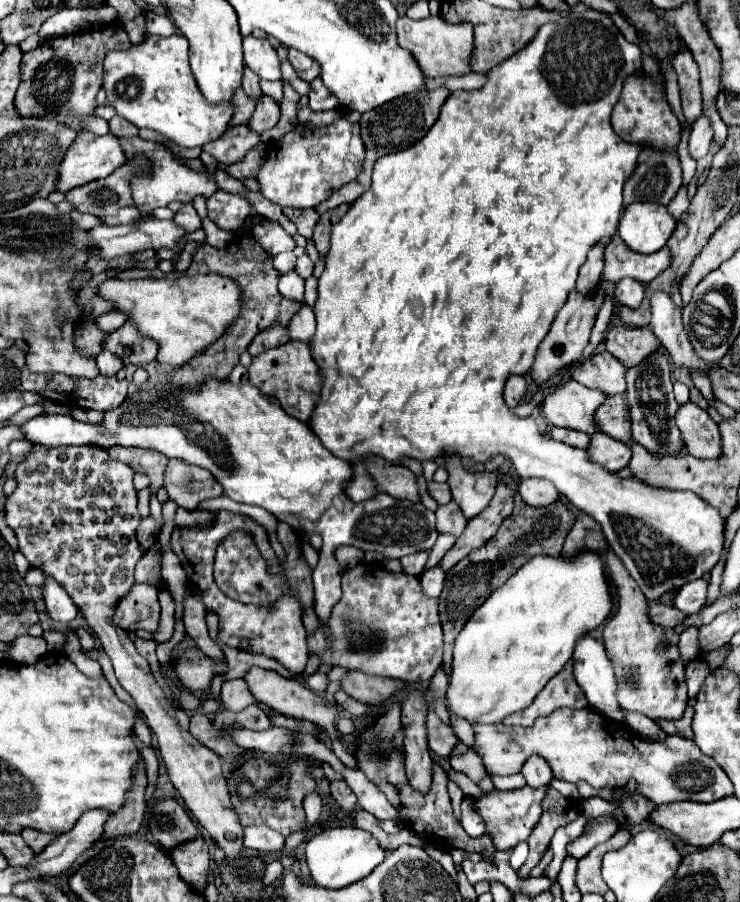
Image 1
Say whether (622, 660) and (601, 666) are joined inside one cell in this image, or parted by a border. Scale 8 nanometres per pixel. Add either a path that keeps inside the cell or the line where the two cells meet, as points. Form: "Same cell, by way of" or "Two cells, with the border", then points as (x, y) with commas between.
Two cells, with the border (603, 643), (607, 656), (611, 659), (615, 669), (615, 676), (618, 680), (617, 700), (624, 711)

